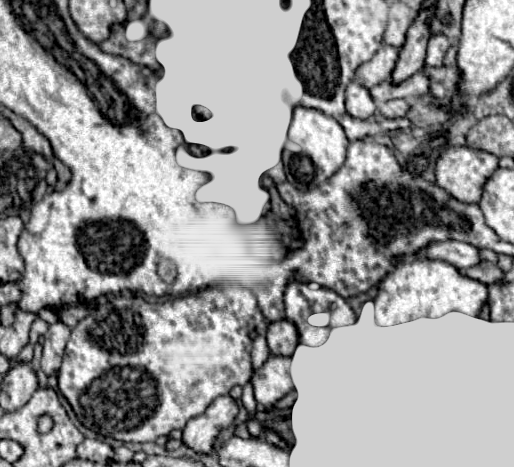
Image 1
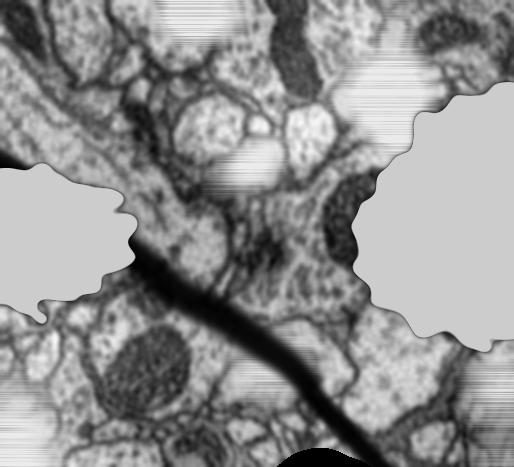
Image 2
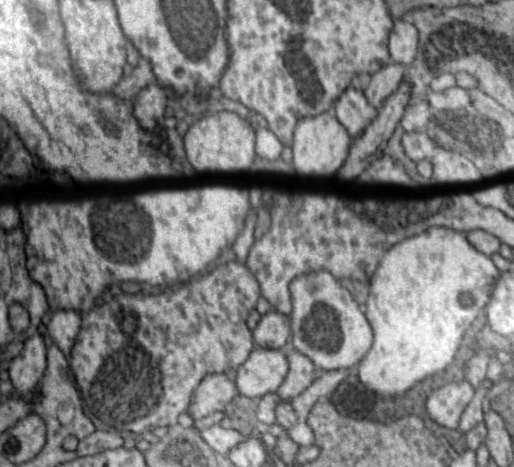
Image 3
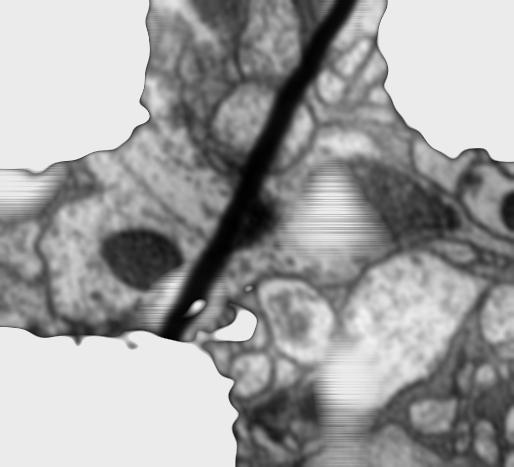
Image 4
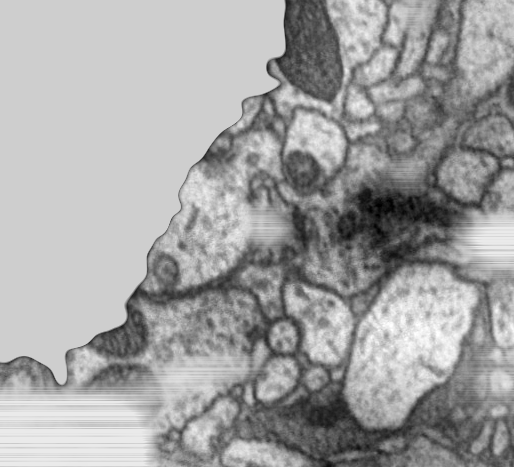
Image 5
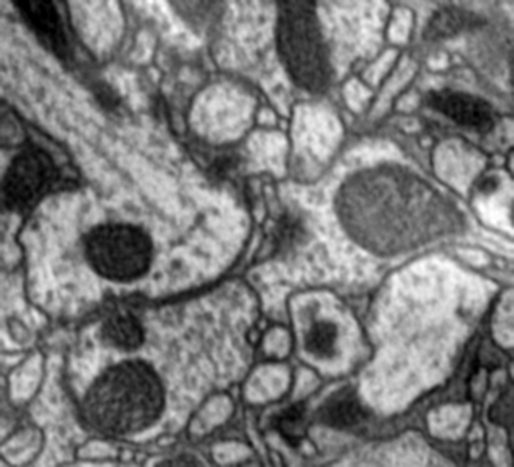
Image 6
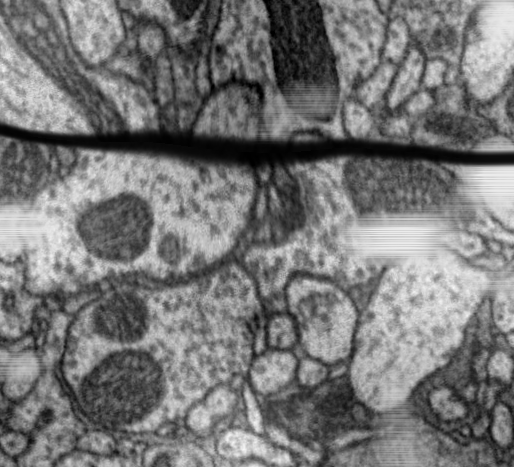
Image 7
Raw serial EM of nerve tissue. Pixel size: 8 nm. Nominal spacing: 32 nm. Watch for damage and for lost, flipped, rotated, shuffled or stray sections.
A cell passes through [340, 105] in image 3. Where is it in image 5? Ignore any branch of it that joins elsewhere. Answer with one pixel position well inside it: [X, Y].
[358, 109]

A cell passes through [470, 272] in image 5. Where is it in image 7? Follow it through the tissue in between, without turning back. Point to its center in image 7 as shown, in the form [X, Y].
[490, 261]

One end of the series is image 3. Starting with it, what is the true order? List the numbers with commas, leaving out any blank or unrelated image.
3, 2, 6, 4, 7, 1, 5

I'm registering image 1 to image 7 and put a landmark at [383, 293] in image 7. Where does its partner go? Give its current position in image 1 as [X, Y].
[382, 302]

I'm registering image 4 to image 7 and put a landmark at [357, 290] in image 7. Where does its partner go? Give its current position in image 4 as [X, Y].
[332, 289]

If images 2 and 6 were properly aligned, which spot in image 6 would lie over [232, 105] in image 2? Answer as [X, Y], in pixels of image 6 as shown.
[240, 95]

